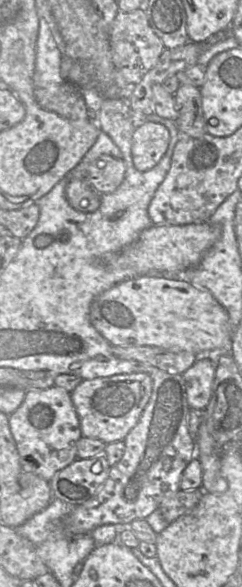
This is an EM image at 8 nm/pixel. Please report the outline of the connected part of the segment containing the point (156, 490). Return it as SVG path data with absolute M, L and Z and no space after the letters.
M157 368L152 379L152 395L139 422L124 439L125 452L121 460L111 467L109 477L102 488L90 500L76 507L62 519L65 533L77 537L91 532L102 525L130 525L134 520L144 520L161 502L180 490L183 471L196 455L195 438L188 431L190 411L185 381L182 374L168 373Z

